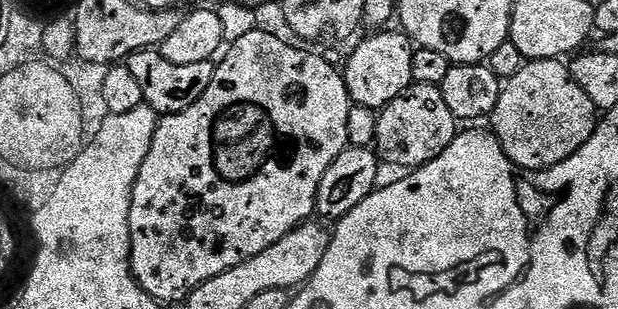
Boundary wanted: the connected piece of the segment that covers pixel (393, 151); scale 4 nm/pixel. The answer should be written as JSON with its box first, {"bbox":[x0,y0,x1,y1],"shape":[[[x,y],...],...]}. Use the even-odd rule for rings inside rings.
{"bbox":[374,83,458,169],"shape":[[[418,83],[403,91],[379,112],[374,150],[387,166],[389,163],[392,167],[419,169],[442,154],[454,141],[456,134],[458,120],[446,106],[440,88]]]}

